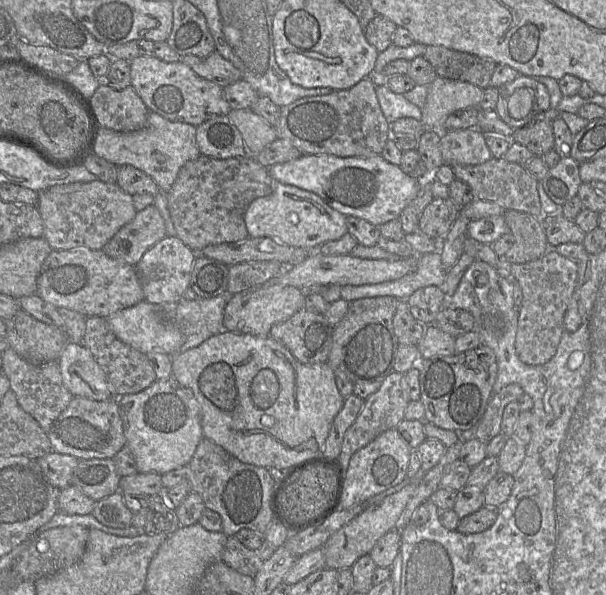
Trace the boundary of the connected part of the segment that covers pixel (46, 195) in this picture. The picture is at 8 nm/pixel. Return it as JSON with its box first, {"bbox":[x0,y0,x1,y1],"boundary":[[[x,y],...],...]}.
{"bbox":[37,180,137,250],"boundary":[[[100,180],[83,183],[79,190],[68,194],[41,191],[37,207],[44,224],[43,238],[53,250],[70,250],[77,247],[102,250],[137,213],[130,194],[116,183],[110,184]]]}

